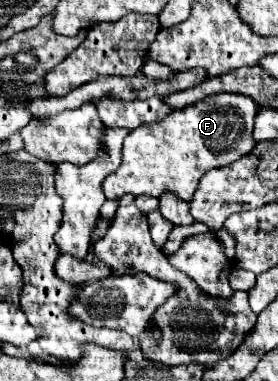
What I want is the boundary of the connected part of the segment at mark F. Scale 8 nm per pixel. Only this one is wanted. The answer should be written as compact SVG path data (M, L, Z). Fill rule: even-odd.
M232 94L230 100L212 96L172 112L160 122L138 126L124 140L120 168L104 180L106 198L118 200L124 194L160 196L164 190L170 190L182 200L192 200L200 178L208 170L228 166L256 146L252 138L256 110L256 102L248 96ZM216 102L228 104L220 106Z

